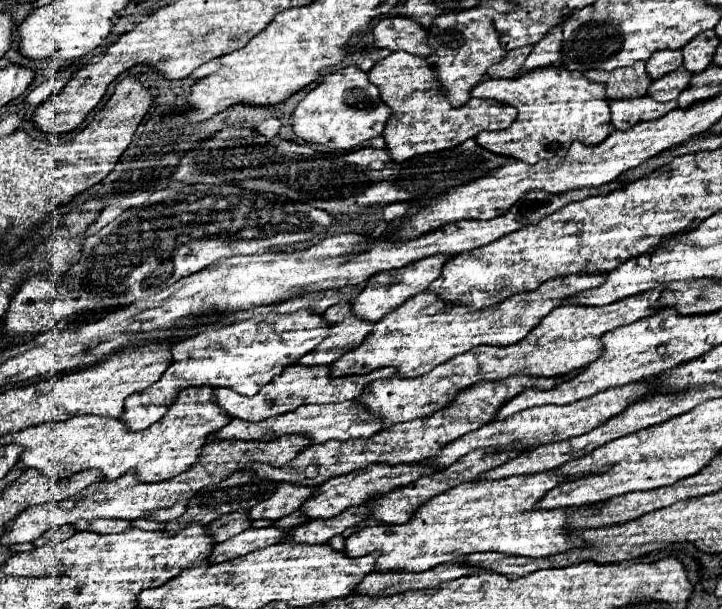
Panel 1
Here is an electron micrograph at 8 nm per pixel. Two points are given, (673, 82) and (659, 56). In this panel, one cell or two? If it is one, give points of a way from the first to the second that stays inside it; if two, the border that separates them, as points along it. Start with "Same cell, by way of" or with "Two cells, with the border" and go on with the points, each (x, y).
Two cells, with the border (653, 80), (660, 79), (660, 77), (663, 77), (664, 75), (671, 73), (673, 70), (678, 69), (678, 67), (683, 66)

